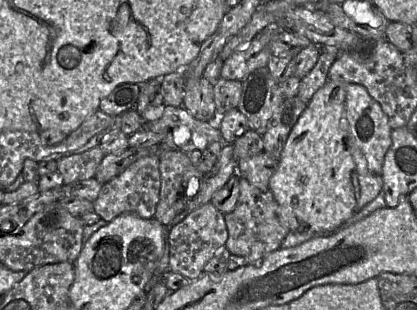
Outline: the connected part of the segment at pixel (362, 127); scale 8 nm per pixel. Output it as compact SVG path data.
M327 81L313 95L293 126L277 170L269 180L269 190L278 204L280 219L290 232L334 230L371 202L382 190L382 167L392 143L392 130L387 115L364 86Z

